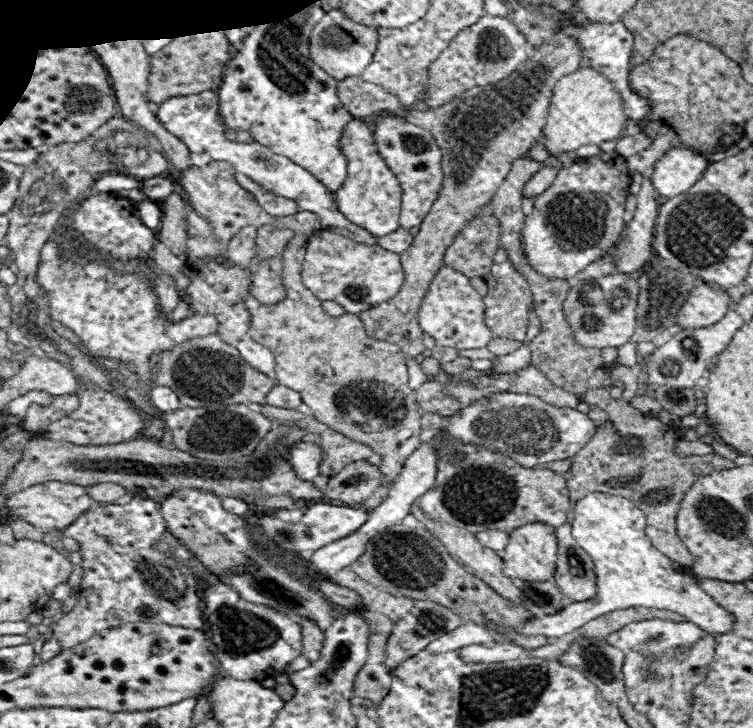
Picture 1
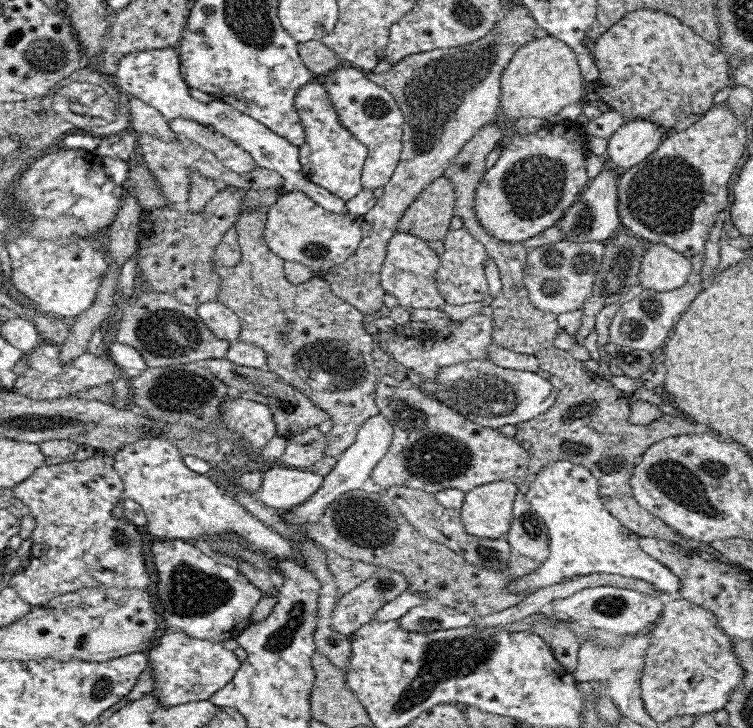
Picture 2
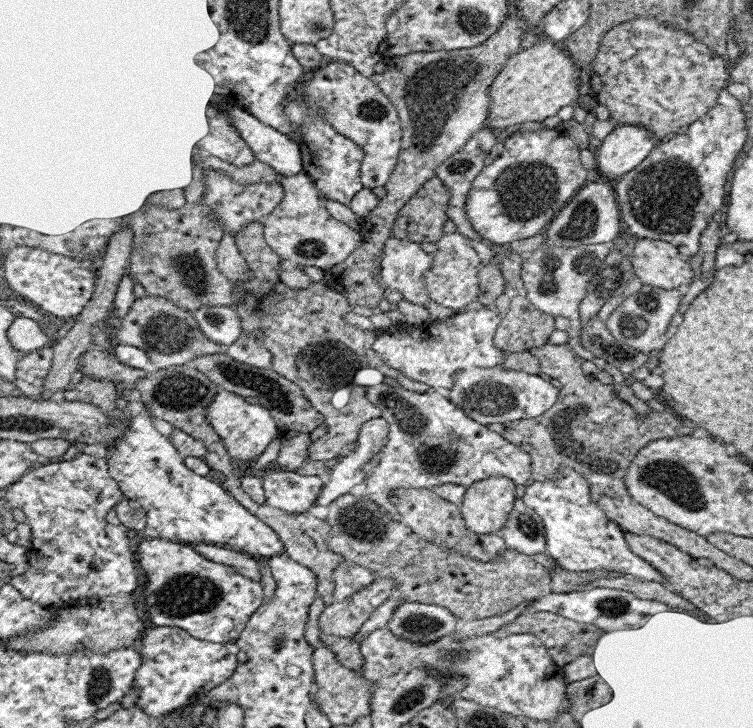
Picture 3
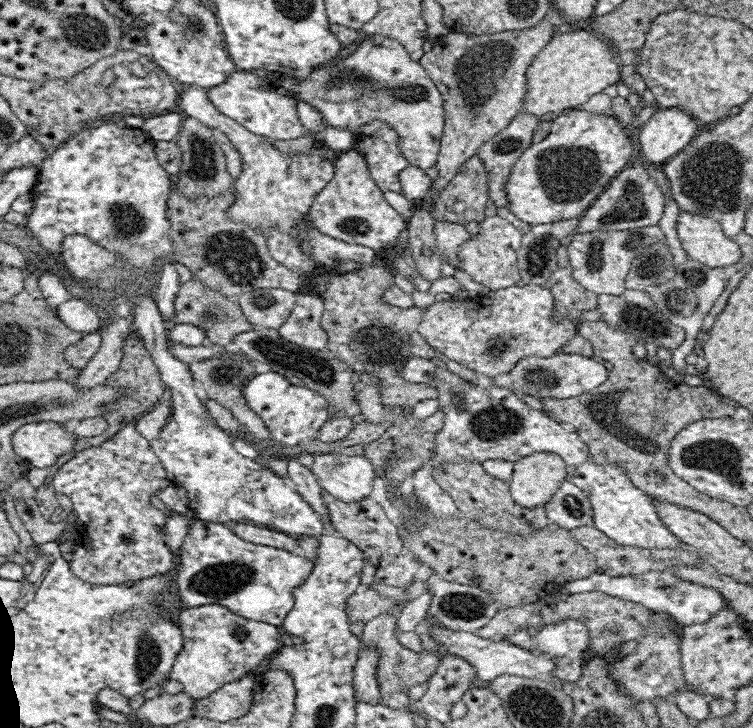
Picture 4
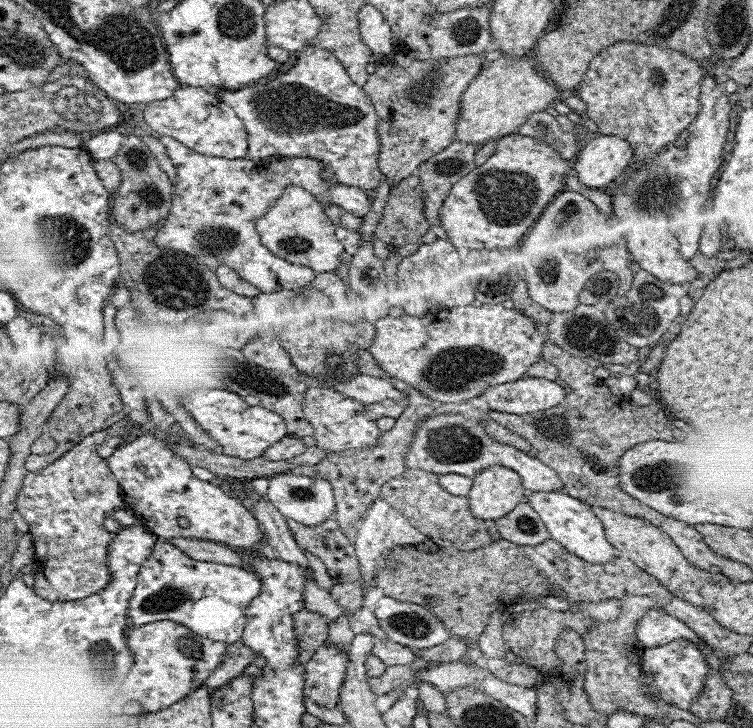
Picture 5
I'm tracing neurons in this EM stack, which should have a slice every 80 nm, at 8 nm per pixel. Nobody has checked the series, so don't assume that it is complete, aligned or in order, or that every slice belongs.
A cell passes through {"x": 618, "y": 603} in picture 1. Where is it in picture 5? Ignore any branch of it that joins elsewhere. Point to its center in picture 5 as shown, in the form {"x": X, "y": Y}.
{"x": 572, "y": 524}

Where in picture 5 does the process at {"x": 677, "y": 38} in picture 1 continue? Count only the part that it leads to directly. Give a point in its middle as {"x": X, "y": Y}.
{"x": 647, "y": 95}

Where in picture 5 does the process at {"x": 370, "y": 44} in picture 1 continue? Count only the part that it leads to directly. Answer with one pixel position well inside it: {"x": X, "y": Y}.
{"x": 290, "y": 24}

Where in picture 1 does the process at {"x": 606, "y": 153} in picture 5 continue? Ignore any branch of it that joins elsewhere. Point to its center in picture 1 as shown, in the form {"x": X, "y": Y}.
{"x": 675, "y": 173}

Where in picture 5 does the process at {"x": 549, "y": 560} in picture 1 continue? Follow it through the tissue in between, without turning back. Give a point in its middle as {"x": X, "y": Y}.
{"x": 495, "y": 490}

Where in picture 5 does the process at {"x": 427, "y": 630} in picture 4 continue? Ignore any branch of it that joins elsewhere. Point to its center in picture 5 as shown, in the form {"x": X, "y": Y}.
{"x": 398, "y": 719}

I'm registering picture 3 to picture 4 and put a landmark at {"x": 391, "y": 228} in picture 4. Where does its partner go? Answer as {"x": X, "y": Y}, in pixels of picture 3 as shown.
{"x": 342, "y": 248}

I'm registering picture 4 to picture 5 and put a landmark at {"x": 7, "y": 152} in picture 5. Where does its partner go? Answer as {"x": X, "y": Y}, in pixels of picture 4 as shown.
{"x": 62, "y": 132}

